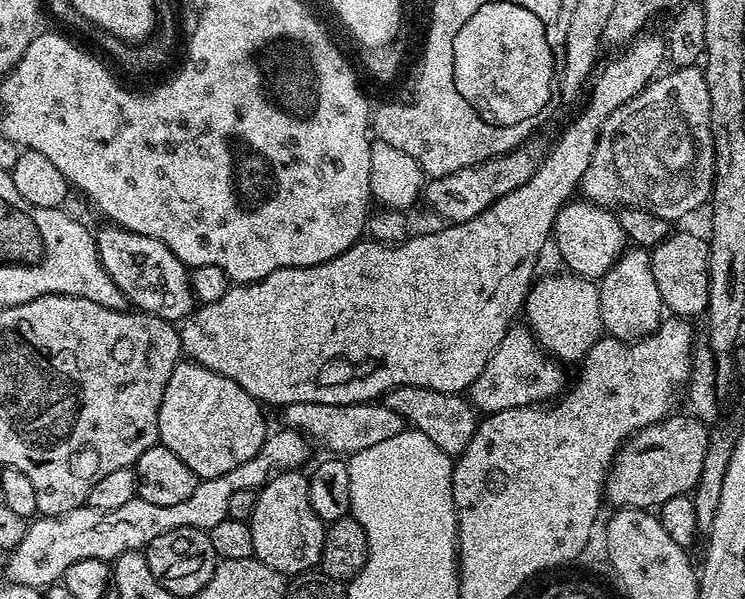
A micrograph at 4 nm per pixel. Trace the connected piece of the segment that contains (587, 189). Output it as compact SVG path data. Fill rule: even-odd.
M693 66L690 68L677 68L670 71L669 76L665 74L657 75L646 87L639 92L630 102L618 106L600 131L600 137L596 143L596 149L592 155L590 166L586 166L586 174L582 181L582 196L591 204L599 204L602 208L616 210L619 208L644 208L650 214L669 222L680 220L683 216L688 216L691 212L696 212L700 207L707 205L712 198L712 183L714 182L714 138L710 130L710 90L706 86L703 67Z

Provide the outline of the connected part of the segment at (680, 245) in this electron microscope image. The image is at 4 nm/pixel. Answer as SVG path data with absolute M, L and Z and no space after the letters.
M673 231L650 253L663 307L676 318L703 317L708 311L708 249L705 241L688 232Z

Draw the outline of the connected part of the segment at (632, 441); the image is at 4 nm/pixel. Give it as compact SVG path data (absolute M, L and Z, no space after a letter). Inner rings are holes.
M673 414L624 441L612 459L606 481L606 500L620 508L659 509L670 498L689 495L702 474L710 428L698 418Z

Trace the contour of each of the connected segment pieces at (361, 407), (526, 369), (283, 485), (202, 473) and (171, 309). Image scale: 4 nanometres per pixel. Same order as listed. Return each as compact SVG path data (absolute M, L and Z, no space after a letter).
M369 402L367 404L343 404L342 406L330 406L329 404L289 404L283 409L284 420L289 429L303 434L309 441L321 444L324 448L329 448L332 454L351 454L361 452L386 438L390 438L392 433L397 431L398 424L394 419L394 414L380 402Z
M513 326L502 338L498 350L486 362L486 370L472 383L470 399L481 413L501 412L507 408L543 405L551 402L565 391L564 372L555 359L549 358L536 343L535 336L527 327Z
M300 470L283 472L259 489L250 521L255 559L292 578L311 573L324 553L326 524L314 514L314 506L310 506L308 476L302 473Z
M184 358L174 366L170 382L166 382L158 414L158 440L178 454L198 478L225 476L234 466L254 458L263 446L266 435L263 411L260 401L242 390L238 382Z
M107 226L95 233L96 253L125 301L133 309L149 312L163 320L183 321L194 311L189 269L162 242L119 226Z

